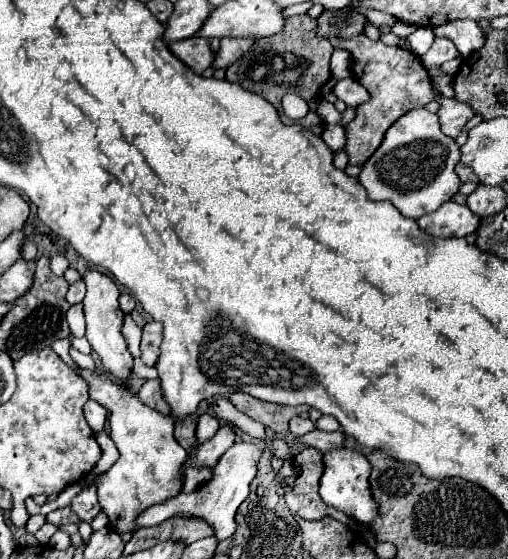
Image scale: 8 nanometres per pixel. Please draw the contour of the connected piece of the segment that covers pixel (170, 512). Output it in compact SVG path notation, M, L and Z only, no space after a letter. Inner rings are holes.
M239 440L235 442L217 462L217 466L213 468L213 478L203 484L201 488L197 488L191 494L179 494L175 498L165 500L165 504L155 504L149 506L145 512L141 512L141 516L137 516L137 526L147 526L147 524L161 524L165 518L171 518L175 514L191 514L191 516L199 516L203 520L207 520L213 528L215 528L215 536L217 540L225 540L235 532L235 512L239 508L239 504L249 496L249 486L253 482L253 478L257 476L257 462L261 458L261 446L255 440Z

